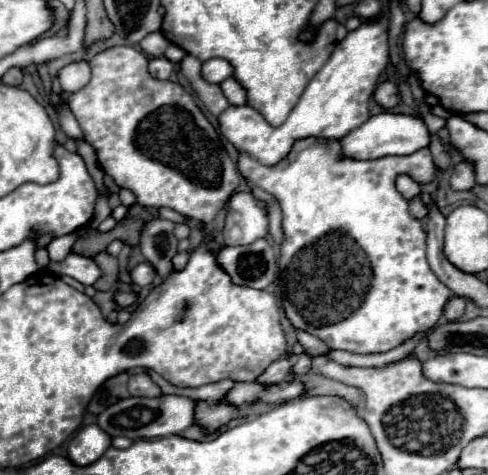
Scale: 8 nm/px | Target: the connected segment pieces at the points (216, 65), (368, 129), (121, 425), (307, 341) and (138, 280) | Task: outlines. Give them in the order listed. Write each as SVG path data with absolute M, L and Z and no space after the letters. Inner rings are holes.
M210 59L202 63L202 77L210 83L222 83L232 75L232 67L226 59Z
M380 113L370 117L364 125L354 129L342 139L342 151L346 157L354 159L378 159L386 155L412 155L418 149L430 145L430 131L424 119L406 113Z
M162 395L162 397L154 397L154 399L128 397L128 399L116 401L108 409L104 409L96 417L96 423L110 437L128 437L132 441L178 435L184 429L188 429L190 425L194 425L194 403L188 397L178 397L178 395Z
M298 331L298 341L302 343L302 347L304 347L304 353L308 355L308 357L318 357L318 355L328 355L332 349L324 343L324 341L320 341L318 337L314 337L314 335L310 335L310 333L304 333L304 331Z
M140 263L140 265L136 265L136 267L132 269L130 275L132 275L132 281L134 281L138 287L146 287L146 285L152 283L156 271L154 271L154 267L152 267L150 263Z

